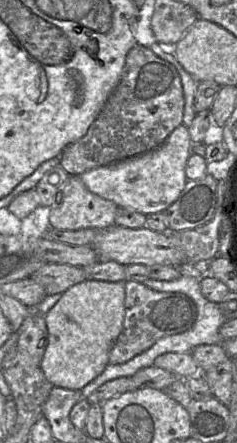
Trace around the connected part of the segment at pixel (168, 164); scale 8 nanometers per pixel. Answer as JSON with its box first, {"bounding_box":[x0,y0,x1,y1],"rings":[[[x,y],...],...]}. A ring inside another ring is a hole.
{"bounding_box":[80,127,193,215],"rings":[[[176,127],[163,144],[143,154],[85,171],[80,175],[92,193],[145,215],[160,213],[173,204],[185,187],[185,169],[192,154],[193,142],[188,127]]]}

